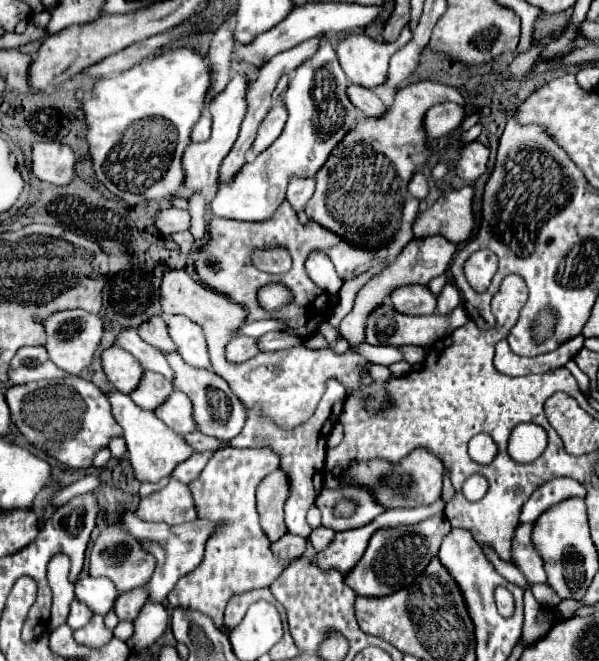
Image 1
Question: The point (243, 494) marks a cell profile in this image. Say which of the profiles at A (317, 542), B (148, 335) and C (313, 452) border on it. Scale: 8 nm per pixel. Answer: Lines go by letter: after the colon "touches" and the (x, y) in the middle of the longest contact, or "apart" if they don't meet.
A: apart
B: apart
C: touches (260, 446)

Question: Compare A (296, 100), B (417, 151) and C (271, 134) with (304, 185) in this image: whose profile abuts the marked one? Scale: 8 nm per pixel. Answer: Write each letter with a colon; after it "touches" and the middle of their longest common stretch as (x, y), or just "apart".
A: touches (293, 177)
B: touches (313, 194)
C: apart

